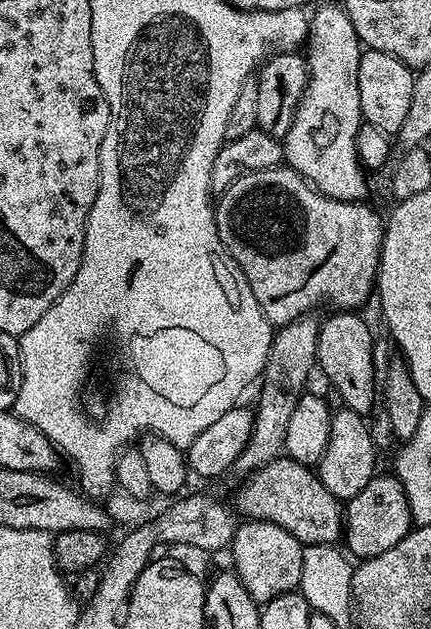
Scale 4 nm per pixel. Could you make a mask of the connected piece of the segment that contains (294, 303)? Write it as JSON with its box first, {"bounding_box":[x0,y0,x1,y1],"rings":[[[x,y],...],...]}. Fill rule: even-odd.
{"bounding_box":[215,164,385,327],"rings":[[[288,164],[272,166],[271,168],[263,168],[256,170],[250,174],[239,176],[239,180],[235,180],[225,190],[220,191],[218,200],[215,202],[215,217],[217,219],[217,231],[225,245],[225,251],[229,253],[229,257],[237,264],[237,268],[243,272],[243,276],[247,280],[247,284],[251,288],[251,292],[255,292],[255,300],[259,304],[259,308],[267,316],[267,320],[273,323],[274,327],[286,326],[291,320],[295,320],[300,314],[308,314],[314,309],[316,302],[321,302],[326,298],[329,302],[334,302],[334,307],[340,308],[345,312],[353,312],[368,300],[369,294],[374,293],[375,283],[377,281],[377,265],[381,262],[381,241],[385,235],[383,218],[380,218],[371,207],[365,206],[364,201],[360,202],[344,202],[343,200],[335,200],[331,196],[327,196],[323,192],[319,192],[309,181],[299,172],[295,172]]]}

